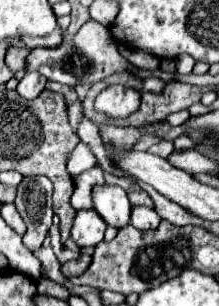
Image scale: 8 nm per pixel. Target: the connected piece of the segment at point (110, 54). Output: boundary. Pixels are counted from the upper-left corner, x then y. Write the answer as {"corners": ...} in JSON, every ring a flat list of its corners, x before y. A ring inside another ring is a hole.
{"corners":[[91,18,81,26,81,30,73,42,61,44,59,48,35,48,35,50,31,50,29,56,25,58,25,72,39,72,47,80,55,80,55,82,69,84,69,86,75,86,79,82,95,84,113,72,121,72,123,62,125,62,125,58,119,54,117,44,109,40,107,28]]}

